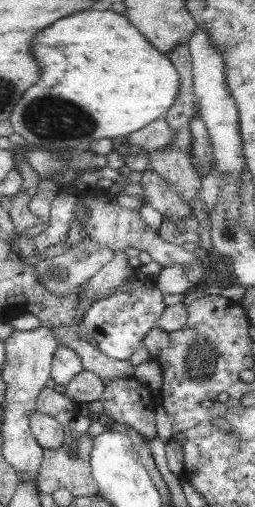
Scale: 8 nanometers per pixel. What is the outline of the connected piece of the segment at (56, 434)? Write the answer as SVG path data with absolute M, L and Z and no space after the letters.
M38 411L32 412L30 428L36 442L44 450L63 450L66 446L65 428L55 418Z

